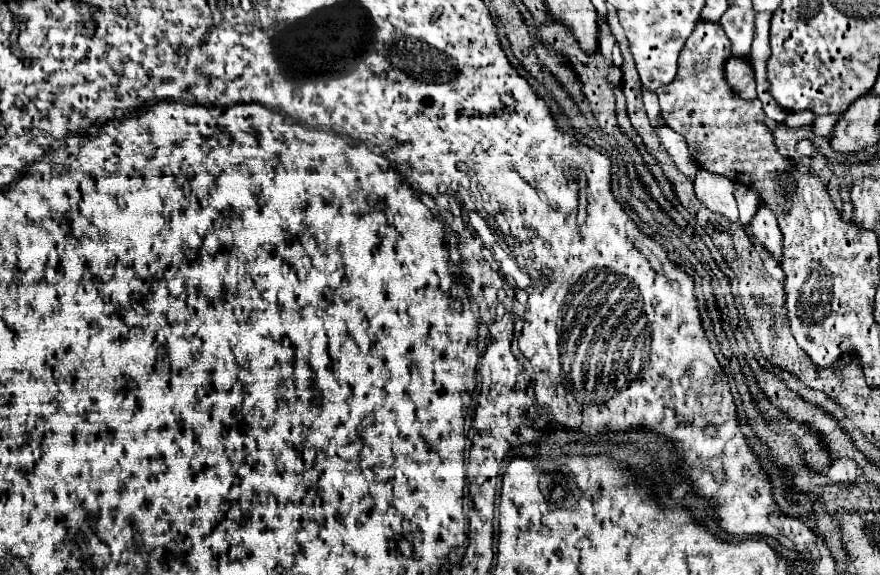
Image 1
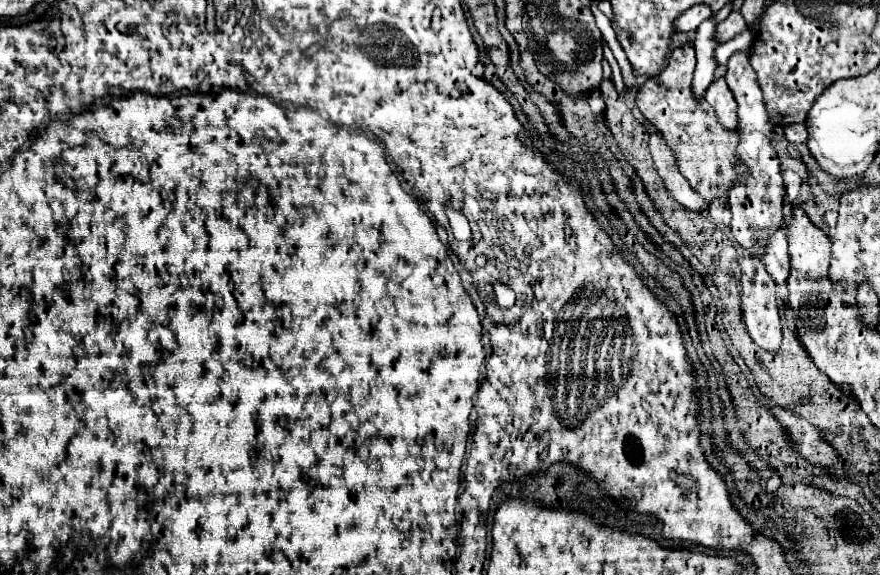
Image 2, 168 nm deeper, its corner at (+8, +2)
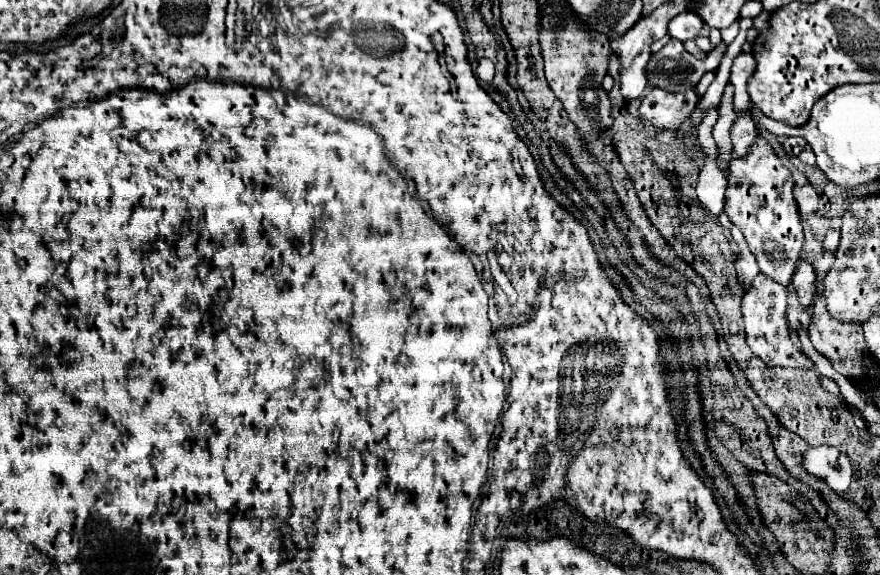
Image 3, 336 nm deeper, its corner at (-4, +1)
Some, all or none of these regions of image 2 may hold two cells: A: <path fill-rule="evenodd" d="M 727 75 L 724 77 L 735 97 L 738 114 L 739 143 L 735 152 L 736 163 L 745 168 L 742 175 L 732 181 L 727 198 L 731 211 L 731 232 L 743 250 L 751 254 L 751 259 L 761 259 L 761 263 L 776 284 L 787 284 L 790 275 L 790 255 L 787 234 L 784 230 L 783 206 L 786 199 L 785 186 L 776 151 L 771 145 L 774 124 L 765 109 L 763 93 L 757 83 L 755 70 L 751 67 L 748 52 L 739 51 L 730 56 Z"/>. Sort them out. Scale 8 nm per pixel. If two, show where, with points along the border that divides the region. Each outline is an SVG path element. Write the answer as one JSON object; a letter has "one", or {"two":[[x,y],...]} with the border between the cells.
{"A":{"two":[[782,228],[776,231],[765,243],[765,253],[761,259]]}}

